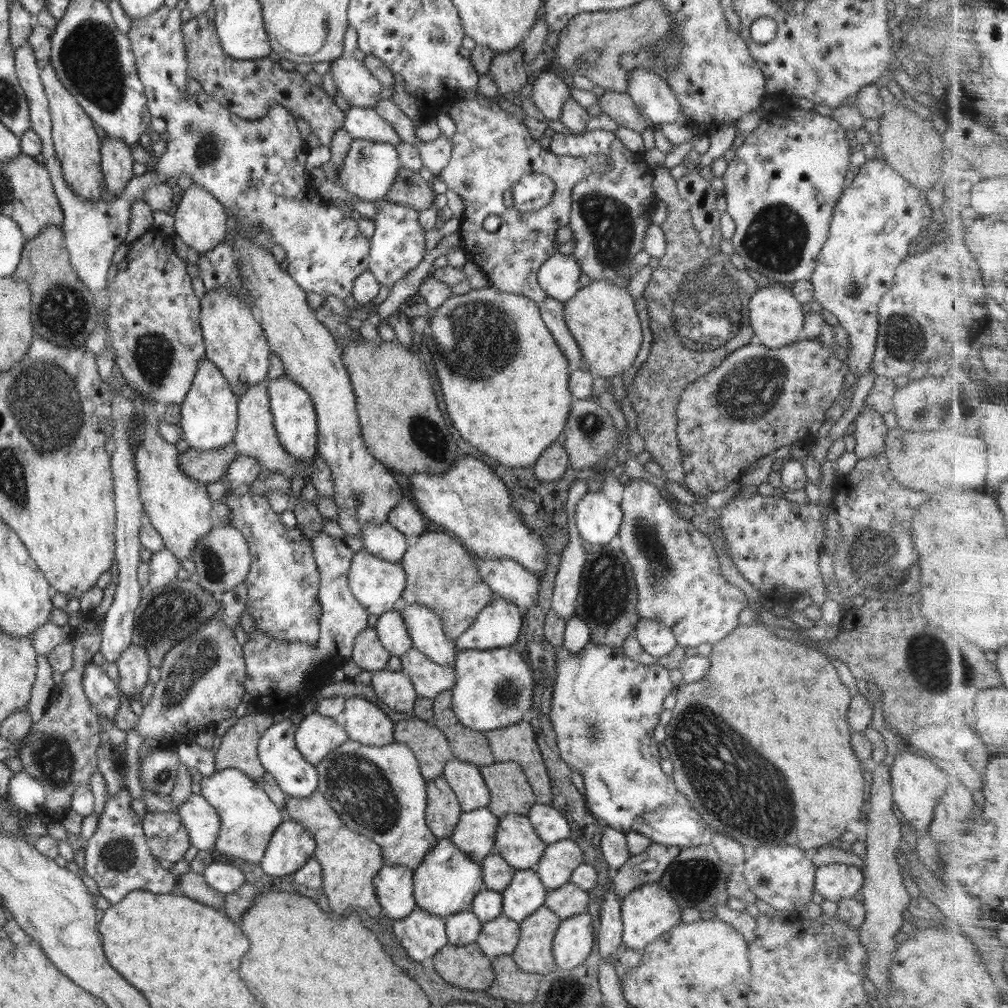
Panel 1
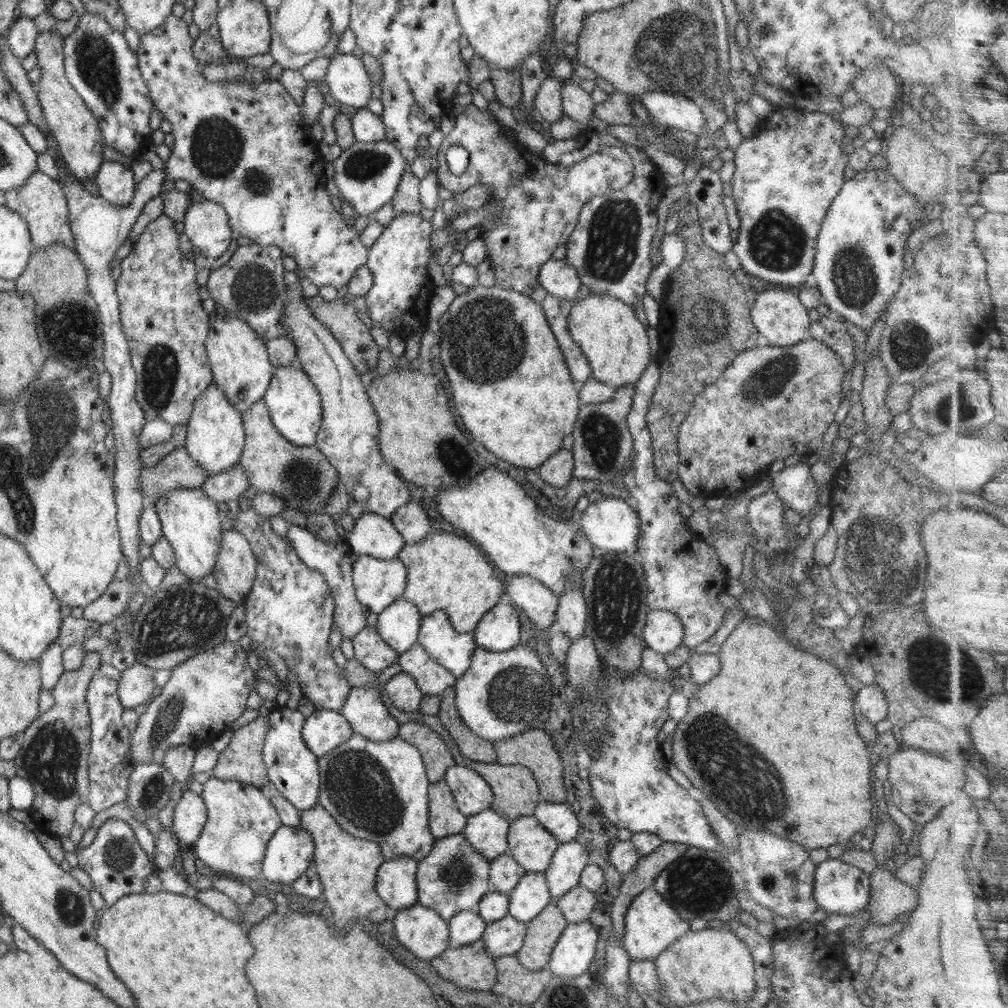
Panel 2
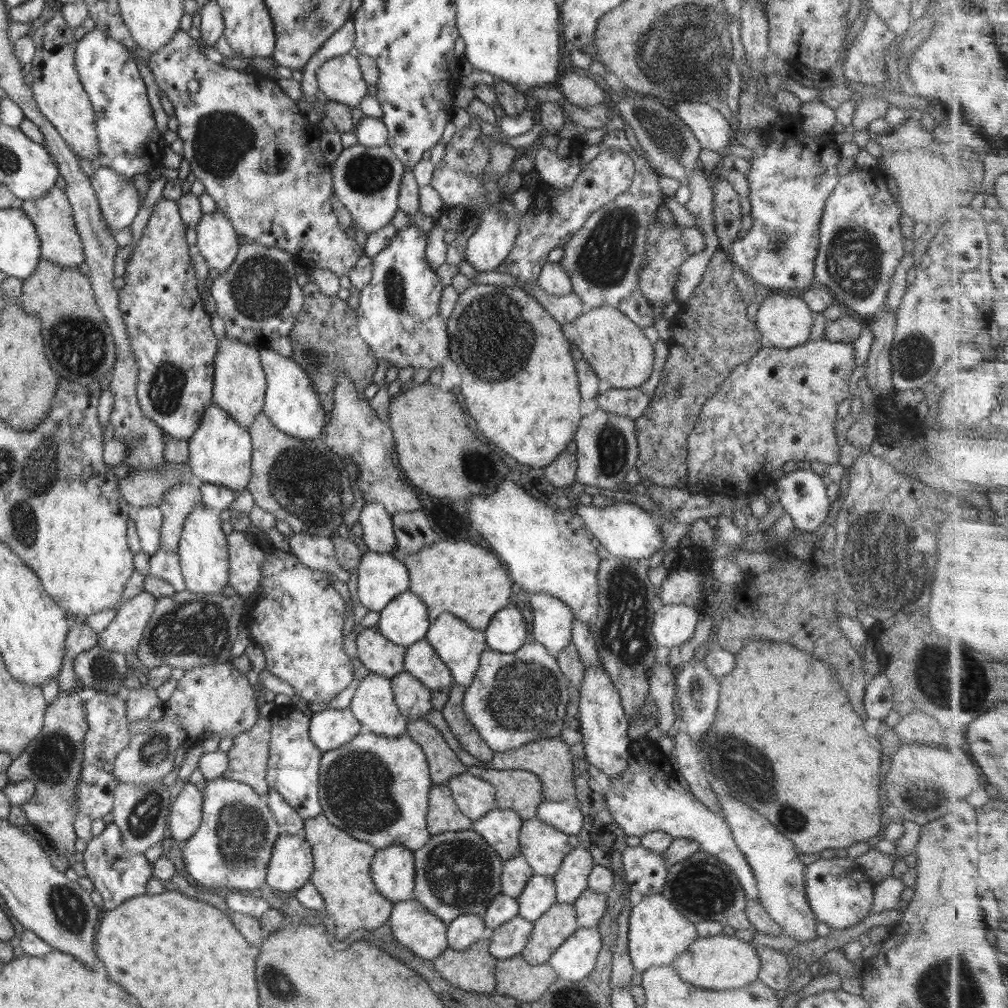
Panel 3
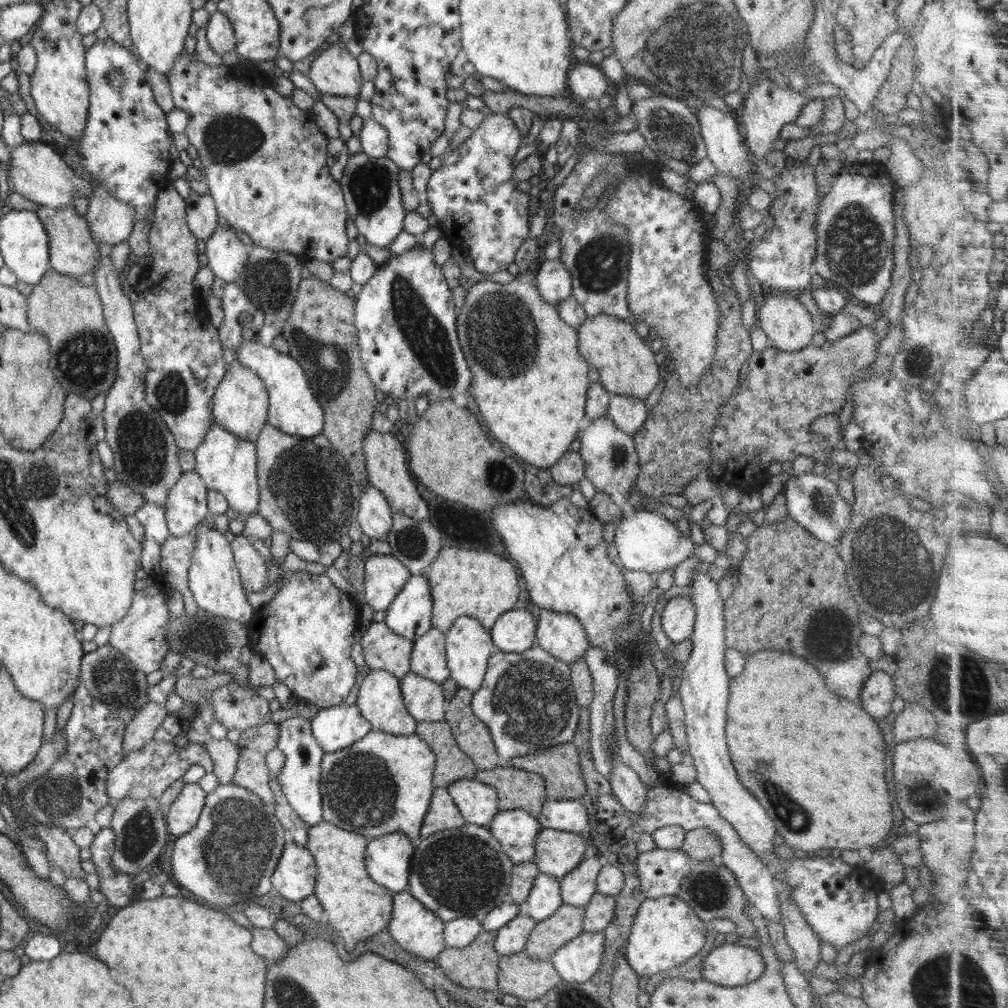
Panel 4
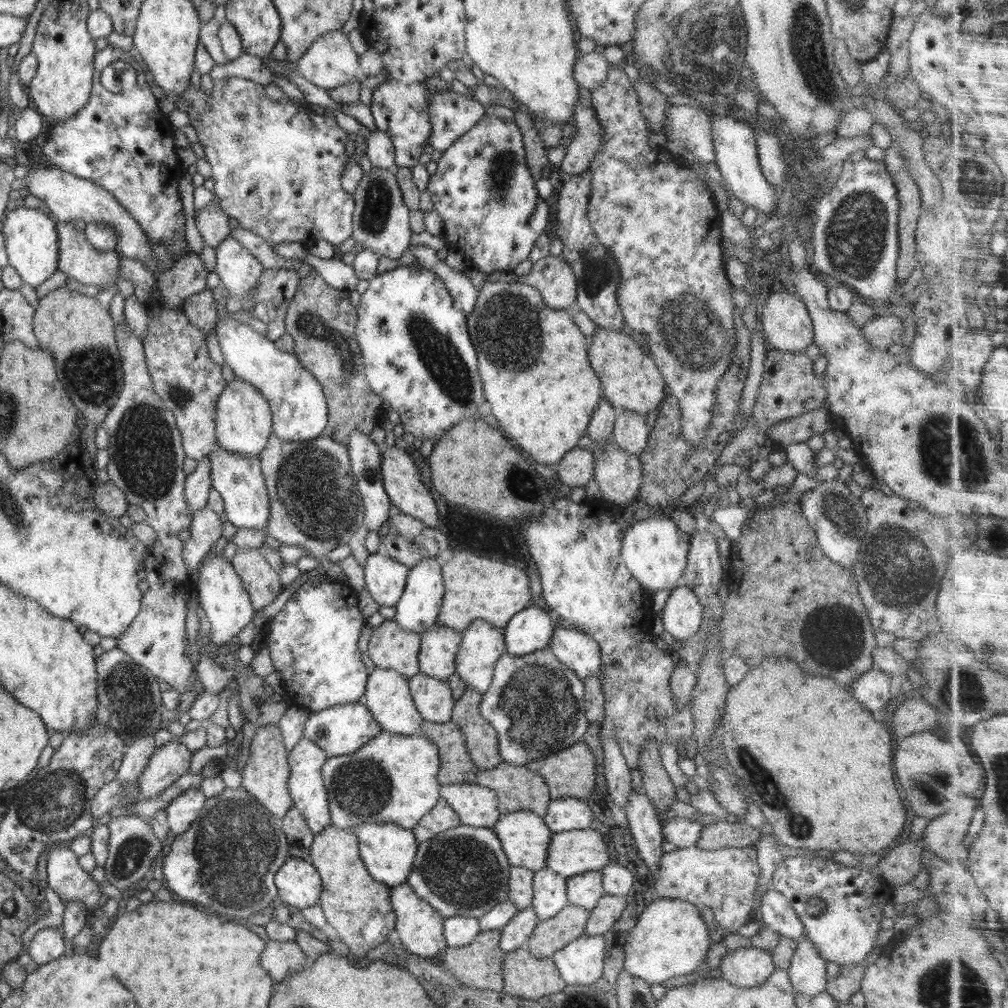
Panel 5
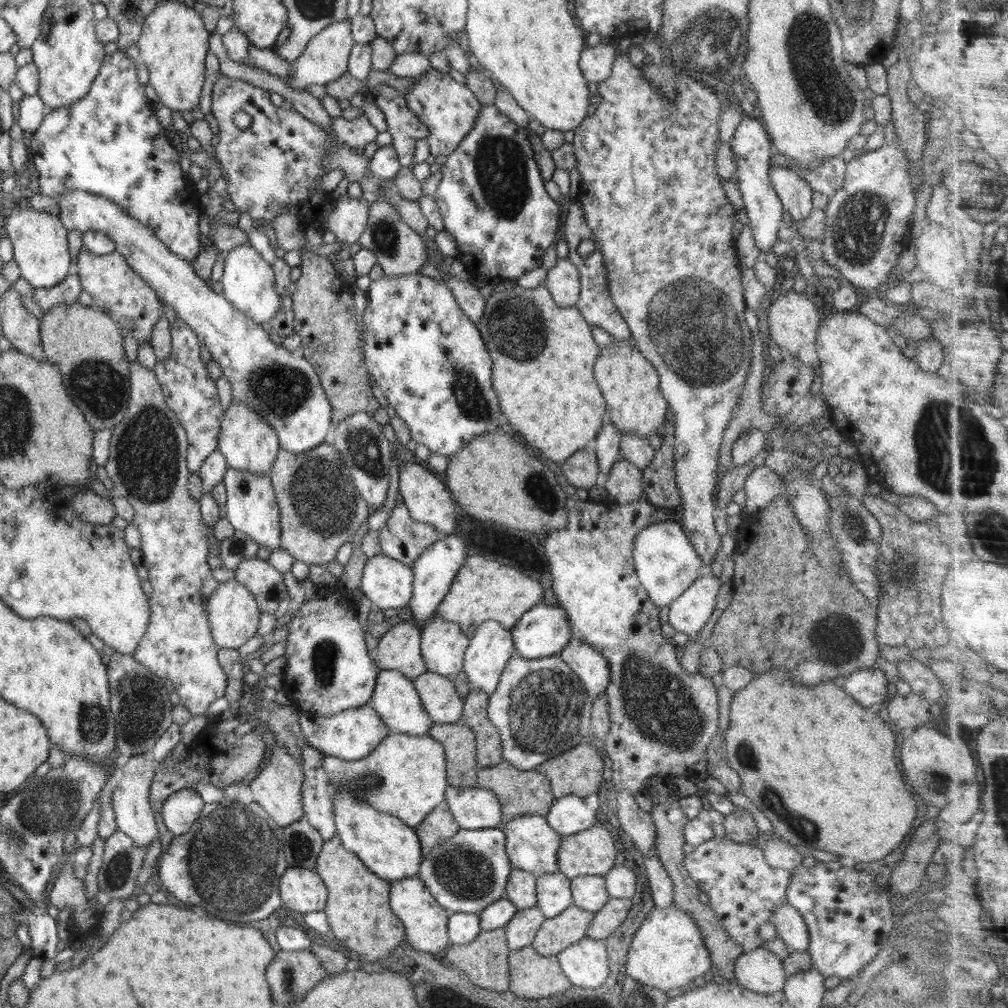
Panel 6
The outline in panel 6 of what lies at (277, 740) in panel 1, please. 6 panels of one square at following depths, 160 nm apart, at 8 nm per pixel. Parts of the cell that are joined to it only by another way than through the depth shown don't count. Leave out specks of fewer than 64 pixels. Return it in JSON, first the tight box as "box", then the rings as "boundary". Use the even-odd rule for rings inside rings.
{"box":[300,745,337,840],"boundary":[[[308,745],[301,750],[300,756],[304,775],[302,783],[304,817],[324,840],[328,840],[337,834],[337,830],[329,778],[323,769],[323,753]]]}

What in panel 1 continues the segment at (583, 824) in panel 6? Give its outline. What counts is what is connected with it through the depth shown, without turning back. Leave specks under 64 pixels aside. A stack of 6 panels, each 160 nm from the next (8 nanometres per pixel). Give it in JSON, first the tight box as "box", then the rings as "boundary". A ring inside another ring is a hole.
{"box":[527,803,569,845],"boundary":[[[534,803],[527,817],[540,840],[547,845],[569,838],[568,821],[553,806]]]}

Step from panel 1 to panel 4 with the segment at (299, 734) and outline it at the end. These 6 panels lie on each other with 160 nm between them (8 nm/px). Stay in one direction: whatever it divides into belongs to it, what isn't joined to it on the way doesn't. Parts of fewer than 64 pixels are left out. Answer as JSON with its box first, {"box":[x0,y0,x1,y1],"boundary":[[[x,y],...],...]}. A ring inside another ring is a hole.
{"box":[311,704,374,753],"boundary":[[[355,704],[319,709],[311,719],[311,728],[325,753],[348,748],[374,730]]]}

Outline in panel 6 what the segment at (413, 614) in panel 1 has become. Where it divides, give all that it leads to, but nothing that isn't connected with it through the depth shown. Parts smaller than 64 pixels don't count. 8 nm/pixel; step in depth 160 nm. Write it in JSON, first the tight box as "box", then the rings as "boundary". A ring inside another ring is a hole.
{"box":[463,620,516,695],"boundary":[[[494,620],[478,626],[469,639],[463,671],[471,684],[491,695],[498,686],[504,667],[516,655],[511,631]]]}

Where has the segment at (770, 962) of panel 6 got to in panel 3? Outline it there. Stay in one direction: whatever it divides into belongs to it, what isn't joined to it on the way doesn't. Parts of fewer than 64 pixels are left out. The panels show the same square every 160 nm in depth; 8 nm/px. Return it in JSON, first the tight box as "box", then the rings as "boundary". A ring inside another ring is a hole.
{"box":[671,933,761,990],"boundary":[[[724,933],[708,938],[699,936],[683,953],[673,958],[671,965],[680,978],[706,990],[742,988],[757,979],[761,967],[754,944]]]}

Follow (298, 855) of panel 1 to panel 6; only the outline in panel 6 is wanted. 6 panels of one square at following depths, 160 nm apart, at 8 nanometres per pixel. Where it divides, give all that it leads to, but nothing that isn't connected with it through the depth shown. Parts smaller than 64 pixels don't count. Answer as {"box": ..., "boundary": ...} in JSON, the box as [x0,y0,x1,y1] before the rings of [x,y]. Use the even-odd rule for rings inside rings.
{"box":[279,867,328,918],"boundary":[[[288,867],[281,876],[279,893],[283,906],[298,918],[311,912],[322,912],[328,889],[316,871]]]}

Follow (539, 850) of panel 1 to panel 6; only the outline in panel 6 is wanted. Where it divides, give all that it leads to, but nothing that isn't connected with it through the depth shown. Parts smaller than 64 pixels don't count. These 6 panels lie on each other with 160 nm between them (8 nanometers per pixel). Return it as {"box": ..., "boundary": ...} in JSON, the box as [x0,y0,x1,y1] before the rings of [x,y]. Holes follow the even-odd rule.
{"box":[557,824,617,879],"boundary":[[[600,824],[563,836],[557,852],[559,871],[569,879],[584,875],[603,877],[615,867],[617,850],[614,841]]]}

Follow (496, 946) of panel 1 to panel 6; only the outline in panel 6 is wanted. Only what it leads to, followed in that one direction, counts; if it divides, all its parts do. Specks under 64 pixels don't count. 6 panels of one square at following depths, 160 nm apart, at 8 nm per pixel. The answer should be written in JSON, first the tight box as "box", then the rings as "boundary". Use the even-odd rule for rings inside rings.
{"box":[505,906,547,951],"boundary":[[[536,906],[517,909],[511,921],[505,926],[505,939],[511,951],[531,945],[536,931],[547,918]]]}

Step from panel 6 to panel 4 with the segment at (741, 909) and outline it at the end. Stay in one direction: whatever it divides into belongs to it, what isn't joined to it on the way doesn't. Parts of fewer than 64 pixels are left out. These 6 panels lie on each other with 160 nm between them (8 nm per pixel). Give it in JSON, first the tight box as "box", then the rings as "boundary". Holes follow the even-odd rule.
{"box":[636,849,694,899],"boundary":[[[655,849],[638,853],[636,867],[641,891],[646,899],[672,896],[678,892],[684,876],[692,871],[694,861],[680,849]]]}

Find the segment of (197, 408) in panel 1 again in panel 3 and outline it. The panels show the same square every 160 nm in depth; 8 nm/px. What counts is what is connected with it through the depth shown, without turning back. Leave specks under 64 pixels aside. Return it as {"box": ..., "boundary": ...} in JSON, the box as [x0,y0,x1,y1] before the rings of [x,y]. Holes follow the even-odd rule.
{"box":[187,403,251,496],"boundary":[[[216,403],[208,405],[203,412],[202,420],[194,434],[187,440],[187,470],[191,477],[200,483],[227,486],[237,496],[247,488],[251,475],[251,436],[247,429],[241,427],[229,417]]]}

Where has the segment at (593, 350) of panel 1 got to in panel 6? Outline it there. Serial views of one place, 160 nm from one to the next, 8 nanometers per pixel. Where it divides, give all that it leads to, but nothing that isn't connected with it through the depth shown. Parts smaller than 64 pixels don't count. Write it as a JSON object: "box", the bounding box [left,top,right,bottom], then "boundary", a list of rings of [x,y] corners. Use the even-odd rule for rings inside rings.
{"box":[594,340,670,439],"boundary":[[[618,340],[601,349],[599,356],[594,363],[594,376],[604,394],[606,416],[611,423],[620,432],[645,439],[656,435],[660,426],[668,420],[670,408],[659,386],[659,374],[652,363],[644,358],[637,346]]]}

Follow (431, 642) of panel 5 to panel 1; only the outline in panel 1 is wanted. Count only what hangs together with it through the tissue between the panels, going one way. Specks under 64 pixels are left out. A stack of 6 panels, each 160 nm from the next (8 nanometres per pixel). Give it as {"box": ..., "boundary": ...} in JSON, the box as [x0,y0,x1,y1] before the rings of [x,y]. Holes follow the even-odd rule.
{"box":[400,648,457,699],"boundary":[[[410,648],[408,653],[400,657],[400,661],[400,670],[408,675],[416,694],[421,697],[433,699],[455,685],[457,679],[455,668],[432,662],[416,648]]]}

